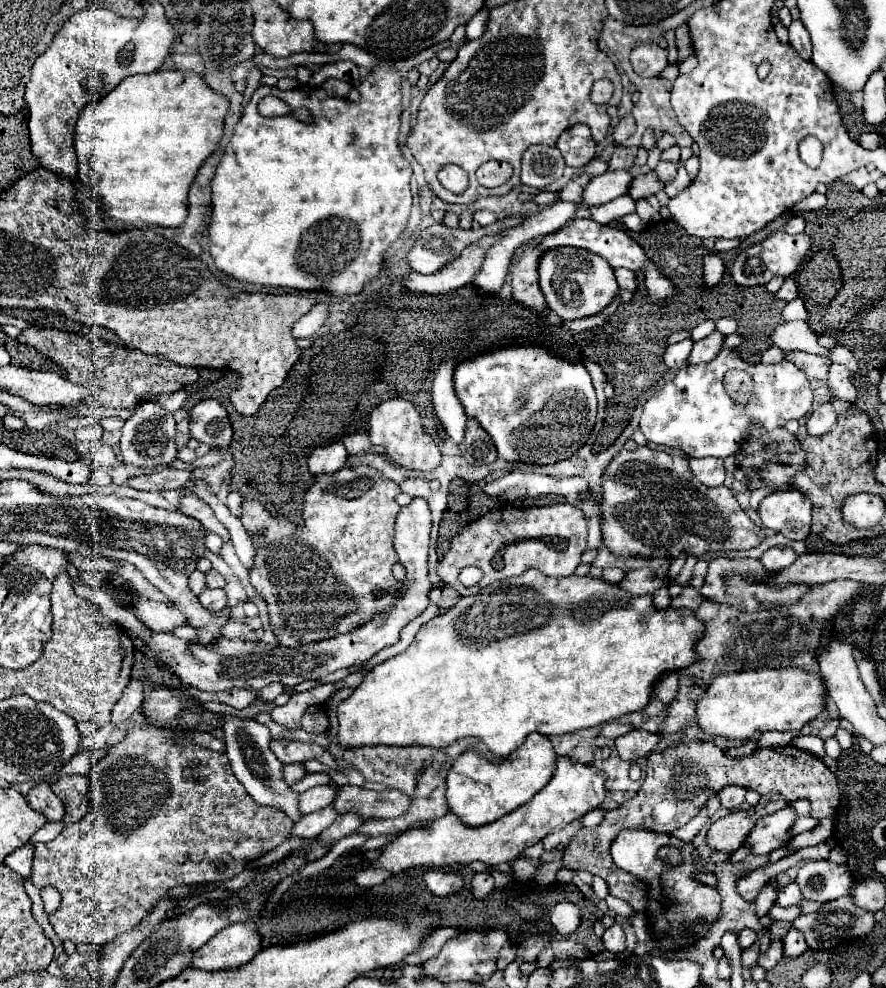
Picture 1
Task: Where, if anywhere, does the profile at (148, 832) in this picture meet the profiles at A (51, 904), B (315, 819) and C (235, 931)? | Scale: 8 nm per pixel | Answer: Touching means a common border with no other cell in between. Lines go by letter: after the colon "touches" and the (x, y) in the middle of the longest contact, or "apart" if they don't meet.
A: touches (59, 895)
B: touches (291, 830)
C: apart

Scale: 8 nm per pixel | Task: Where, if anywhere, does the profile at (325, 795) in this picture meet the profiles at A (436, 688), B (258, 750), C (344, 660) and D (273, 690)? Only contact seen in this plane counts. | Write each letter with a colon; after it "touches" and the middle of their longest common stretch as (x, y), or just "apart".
A: apart
B: touches (299, 806)
C: apart
D: apart

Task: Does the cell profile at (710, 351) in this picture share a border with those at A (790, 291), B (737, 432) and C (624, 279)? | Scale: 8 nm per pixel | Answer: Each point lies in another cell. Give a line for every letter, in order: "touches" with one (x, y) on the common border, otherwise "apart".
A: apart
B: touches (706, 362)
C: apart

